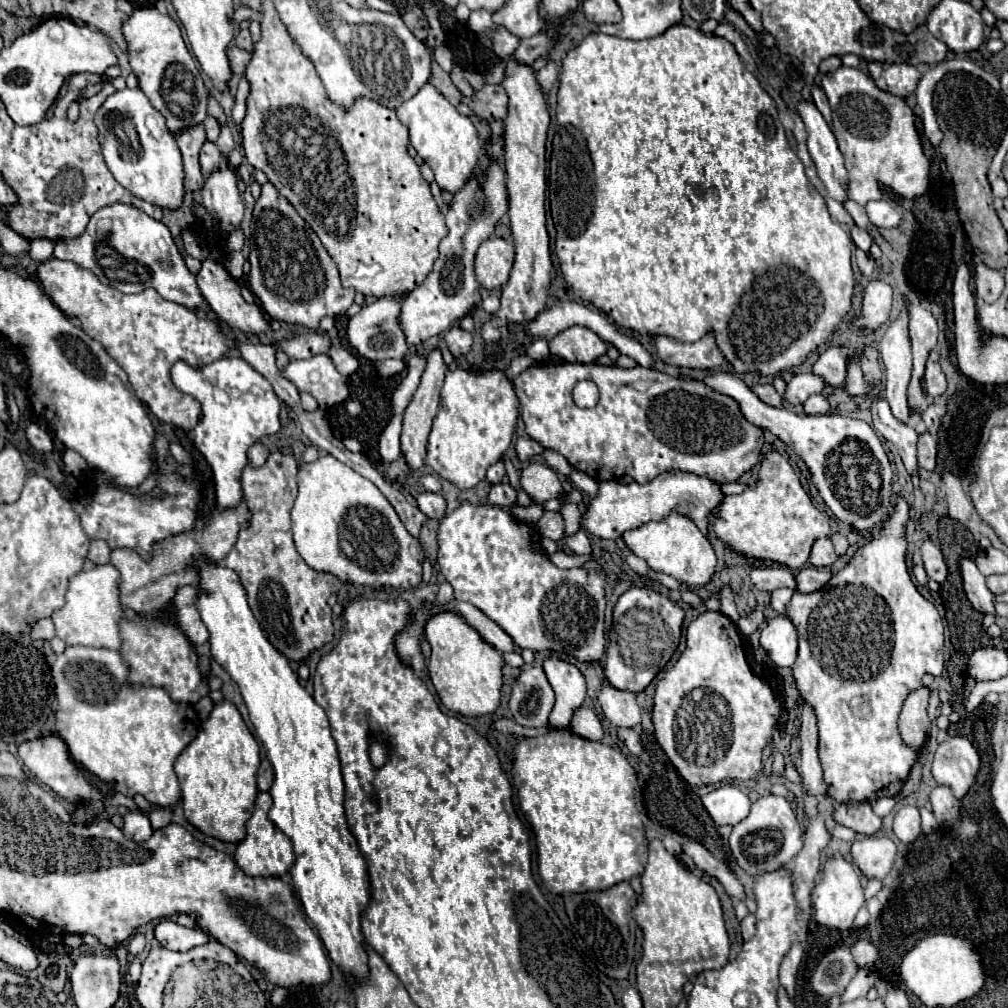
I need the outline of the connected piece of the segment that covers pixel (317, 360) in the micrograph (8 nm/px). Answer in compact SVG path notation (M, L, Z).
M317 354L309 360L289 360L281 376L293 382L299 392L311 394L319 402L319 408L329 408L349 398L347 376L337 372L329 354Z

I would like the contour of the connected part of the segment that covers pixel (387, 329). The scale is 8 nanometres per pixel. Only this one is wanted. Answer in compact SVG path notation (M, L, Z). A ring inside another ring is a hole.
M395 294L395 296L383 296L377 298L371 304L365 304L359 314L355 314L349 324L347 324L347 338L351 346L365 358L375 358L375 360L387 360L387 358L403 358L409 354L409 346L405 342L405 334L399 322L401 306L403 306L405 294Z

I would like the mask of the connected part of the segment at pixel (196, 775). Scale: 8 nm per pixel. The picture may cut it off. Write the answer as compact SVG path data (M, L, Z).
M229 700L215 704L211 716L199 728L199 734L195 736L195 740L175 760L175 774L181 784L181 792L183 792L181 802L183 802L187 822L193 824L203 834L215 836L223 842L239 844L245 838L245 822L253 812L255 798L259 792L255 782L257 768L259 768L259 744L251 736L249 728L245 726L239 710Z

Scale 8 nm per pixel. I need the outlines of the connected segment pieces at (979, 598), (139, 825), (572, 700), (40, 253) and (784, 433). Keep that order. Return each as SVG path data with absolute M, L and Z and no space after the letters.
M963 558L961 560L961 576L963 576L963 590L969 602L975 606L975 610L983 614L993 614L993 594L985 584L985 576L979 572L973 560Z
M141 810L127 812L127 814L123 816L123 820L125 820L125 824L123 824L123 834L125 834L125 838L129 838L129 840L133 840L133 842L145 842L145 840L153 834L151 822L149 822L147 814L141 812Z
M547 658L543 662L543 670L557 696L549 724L553 728L569 728L573 710L585 700L585 676L575 664L561 658Z
M35 238L29 246L29 256L37 262L45 262L53 256L53 242L49 238Z
M713 372L701 378L703 384L719 394L733 398L747 422L769 430L793 448L813 474L813 482L829 510L851 528L865 532L873 530L891 514L891 464L881 438L875 430L857 418L833 416L799 416L787 408L773 408L761 402L743 380L733 372Z

